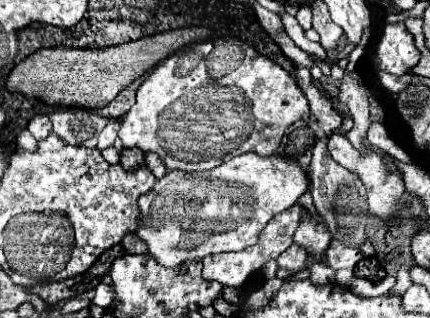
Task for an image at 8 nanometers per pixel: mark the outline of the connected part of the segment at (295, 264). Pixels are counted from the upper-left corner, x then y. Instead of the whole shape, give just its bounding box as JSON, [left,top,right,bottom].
[276,243,306,271]

